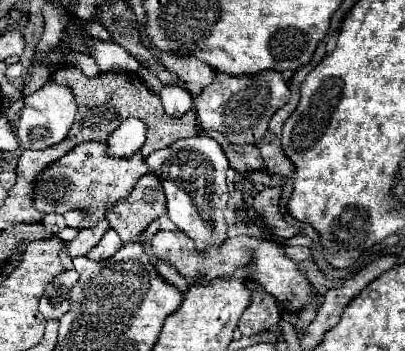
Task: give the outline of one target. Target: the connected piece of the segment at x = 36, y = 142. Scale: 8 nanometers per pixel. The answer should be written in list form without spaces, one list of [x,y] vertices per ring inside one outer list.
[[[48,81],[42,89],[24,97],[24,107],[20,111],[20,121],[16,125],[16,137],[18,137],[20,147],[46,149],[60,143],[68,135],[74,123],[74,115],[76,115],[76,101],[74,101],[72,91],[64,85]]]

